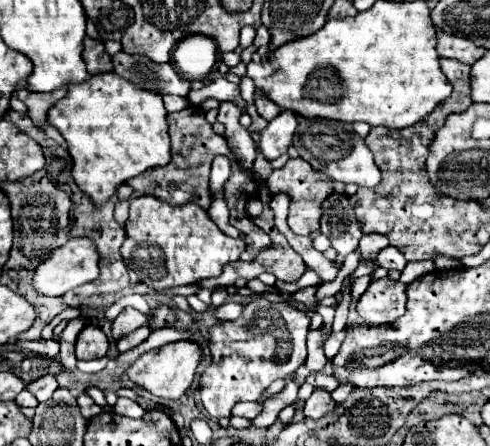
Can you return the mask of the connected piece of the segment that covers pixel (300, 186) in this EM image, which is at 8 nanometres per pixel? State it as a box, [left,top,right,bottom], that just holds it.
[268,157,334,235]

